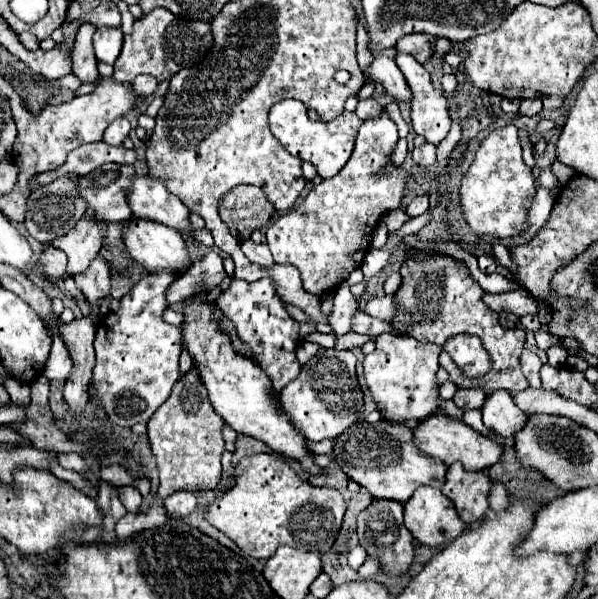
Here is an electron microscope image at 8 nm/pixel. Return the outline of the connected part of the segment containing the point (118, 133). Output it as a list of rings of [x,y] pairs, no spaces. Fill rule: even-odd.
[[[117,118],[115,122],[111,122],[105,130],[105,136],[103,140],[111,146],[121,146],[123,140],[129,136],[131,132],[131,126],[129,126],[129,120],[127,118]]]

